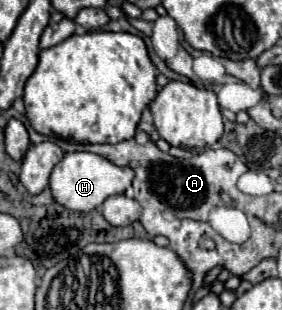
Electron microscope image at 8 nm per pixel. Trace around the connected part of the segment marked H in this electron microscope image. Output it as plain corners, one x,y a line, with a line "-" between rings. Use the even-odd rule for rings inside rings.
74,151
74,153
66,153
64,159
54,167
50,175
50,189
52,189
52,197
56,203
72,211
88,213
100,207
108,197
124,193
126,187
132,183
132,177
134,173
128,167
118,167
112,161
100,155
94,155
94,153

